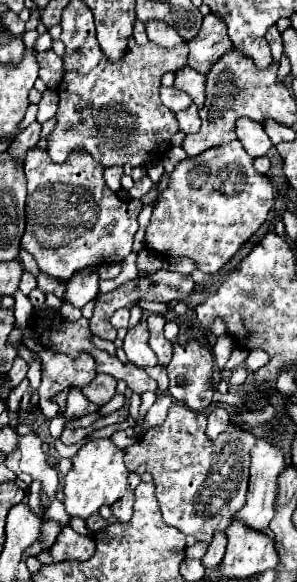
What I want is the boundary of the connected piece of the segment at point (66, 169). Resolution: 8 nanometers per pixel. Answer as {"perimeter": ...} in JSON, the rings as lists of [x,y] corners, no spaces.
{"perimeter":[[[34,147],[26,155],[24,173],[28,179],[28,199],[26,233],[20,245],[36,259],[44,275],[68,281],[80,269],[126,259],[138,231],[142,201],[120,199],[112,193],[104,183],[102,165],[90,153],[74,151],[62,165],[56,165],[46,151]]]}

